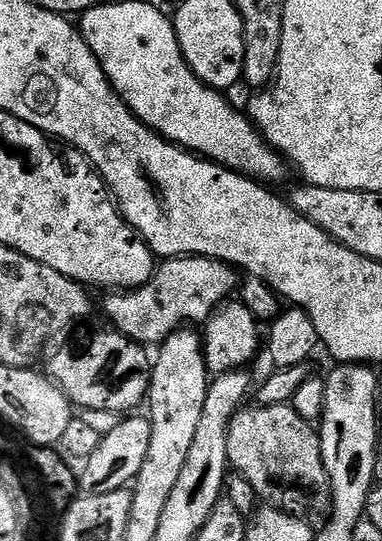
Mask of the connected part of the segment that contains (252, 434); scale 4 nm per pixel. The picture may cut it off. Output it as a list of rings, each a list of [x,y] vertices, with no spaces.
[[[251,404],[239,409],[227,433],[227,461],[230,469],[249,480],[256,495],[274,509],[300,516],[326,515],[331,509],[331,481],[321,460],[319,431],[290,404]]]

